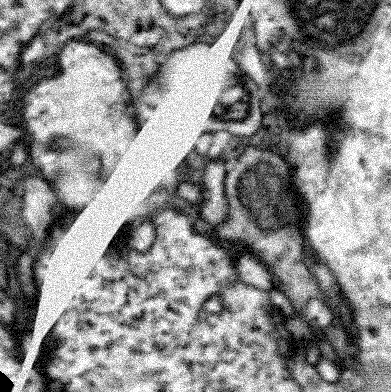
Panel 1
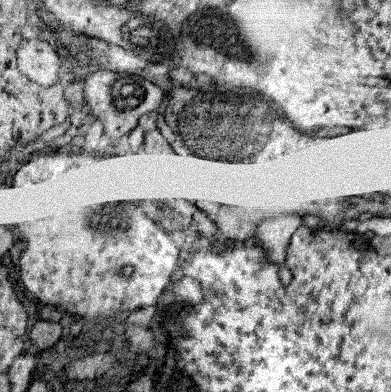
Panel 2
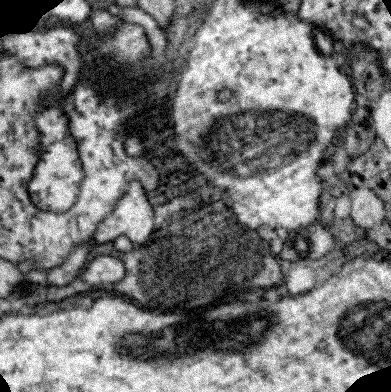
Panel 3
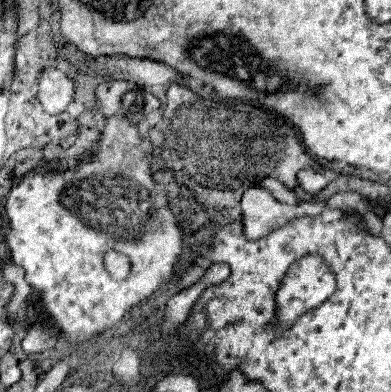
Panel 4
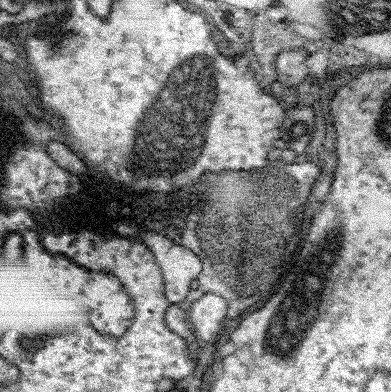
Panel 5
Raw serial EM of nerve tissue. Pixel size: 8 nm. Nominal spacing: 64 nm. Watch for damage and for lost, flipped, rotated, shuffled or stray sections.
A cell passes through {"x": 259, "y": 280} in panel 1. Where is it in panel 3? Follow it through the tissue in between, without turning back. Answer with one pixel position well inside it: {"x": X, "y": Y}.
{"x": 133, "y": 216}

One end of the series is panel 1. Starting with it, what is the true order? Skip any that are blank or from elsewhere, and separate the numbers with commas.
1, 2, 4, 3, 5

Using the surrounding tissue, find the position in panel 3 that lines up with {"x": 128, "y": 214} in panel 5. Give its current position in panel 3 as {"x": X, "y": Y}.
{"x": 144, "y": 149}

